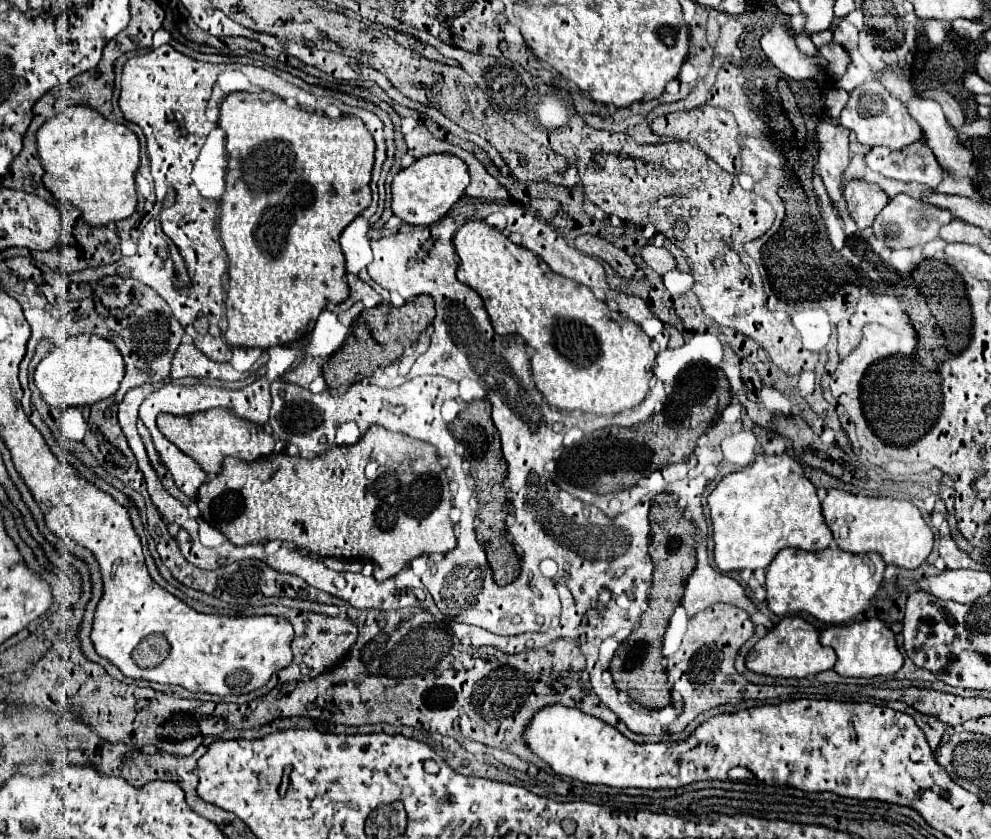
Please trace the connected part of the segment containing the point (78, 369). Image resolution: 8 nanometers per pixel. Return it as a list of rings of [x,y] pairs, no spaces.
[[[70,336],[62,346],[56,346],[34,372],[34,384],[42,400],[56,408],[82,408],[114,396],[124,378],[124,360],[112,342],[100,336]]]

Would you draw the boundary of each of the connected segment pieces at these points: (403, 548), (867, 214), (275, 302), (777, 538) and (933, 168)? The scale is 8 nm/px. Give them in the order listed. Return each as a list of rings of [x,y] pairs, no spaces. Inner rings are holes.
[[[372,426],[354,446],[336,446],[312,460],[288,456],[284,452],[274,458],[260,458],[252,464],[238,458],[226,458],[220,474],[200,486],[196,504],[202,520],[220,530],[236,546],[284,540],[294,542],[298,548],[320,558],[332,556],[338,560],[350,560],[366,556],[374,564],[372,576],[382,582],[396,576],[418,556],[446,554],[456,546],[456,534],[450,522],[452,494],[448,482],[440,482],[440,474],[446,478],[444,468],[438,464],[434,446],[406,434]],[[378,452],[384,452],[384,464],[378,468],[378,480],[374,480],[378,484],[376,490],[364,470],[368,462],[376,460]]]
[[[852,180],[844,186],[844,198],[850,218],[858,224],[860,230],[872,226],[874,218],[888,204],[888,196],[876,186],[864,180]]]
[[[236,92],[224,98],[220,104],[220,118],[218,126],[226,132],[226,190],[220,200],[220,216],[218,216],[218,230],[224,250],[228,254],[228,294],[226,294],[226,318],[228,330],[224,334],[226,344],[230,348],[262,348],[268,350],[272,346],[290,344],[294,340],[304,338],[314,328],[320,312],[328,304],[342,304],[348,298],[348,284],[346,284],[346,268],[344,268],[344,254],[340,248],[340,234],[342,230],[356,218],[364,208],[368,208],[372,194],[370,194],[370,176],[374,164],[374,140],[366,130],[364,122],[356,116],[340,116],[332,120],[324,114],[304,112],[302,108],[288,106],[284,100],[270,92]]]
[[[788,454],[756,456],[752,466],[734,472],[734,480],[728,480],[726,474],[706,502],[712,520],[714,562],[722,572],[766,568],[788,546],[818,552],[832,542],[832,534],[820,512],[816,486]]]
[[[924,134],[904,150],[872,148],[870,154],[866,154],[866,164],[882,176],[902,182],[920,182],[926,188],[936,188],[944,178],[944,170],[926,144]]]

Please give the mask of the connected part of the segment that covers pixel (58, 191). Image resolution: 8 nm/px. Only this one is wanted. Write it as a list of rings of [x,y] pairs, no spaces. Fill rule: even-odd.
[[[82,104],[50,118],[36,132],[36,138],[46,190],[50,190],[58,202],[76,206],[88,226],[108,226],[136,212],[134,176],[140,166],[140,144],[130,128]]]

